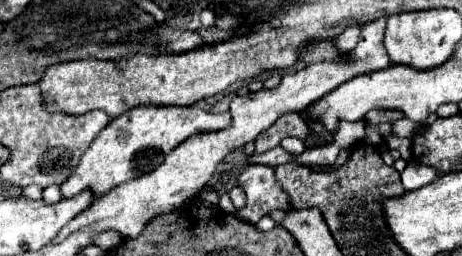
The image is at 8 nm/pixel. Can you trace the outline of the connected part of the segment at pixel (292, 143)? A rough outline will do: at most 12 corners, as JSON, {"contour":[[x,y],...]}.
{"contour":[[283,138],[279,146],[291,154],[305,150],[299,138]]}

